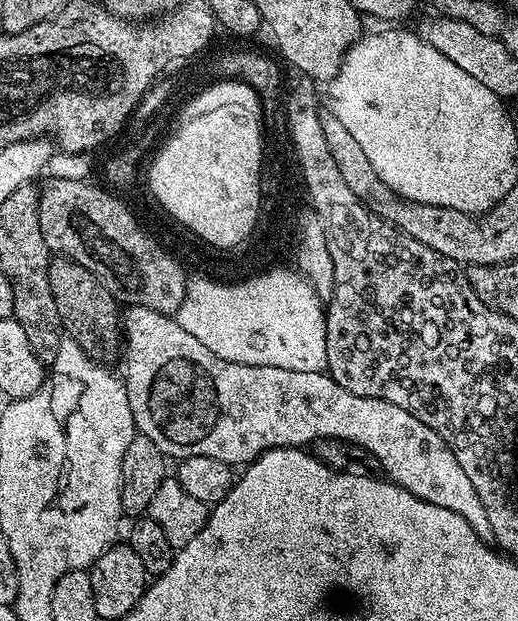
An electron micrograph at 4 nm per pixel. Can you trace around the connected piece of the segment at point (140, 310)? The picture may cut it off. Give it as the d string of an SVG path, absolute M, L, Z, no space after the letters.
M132 306L126 311L121 330L125 335L125 350L127 346L125 385L135 429L149 436L164 456L175 457L175 460L189 456L213 456L228 464L250 464L266 450L307 448L320 438L339 438L371 453L378 469L384 470L387 473L384 475L396 486L408 490L423 502L457 512L457 516L473 528L478 538L491 538L489 516L485 516L485 504L481 504L481 496L477 496L473 480L465 474L465 468L447 441L433 432L433 428L421 424L417 416L405 412L405 408L397 408L397 404L389 404L383 398L353 396L353 392L345 392L341 384L321 370L297 372L276 366L247 366L243 362L216 358L205 344L201 344L201 340L197 340L197 336L185 332L174 317L158 314L144 306Z

